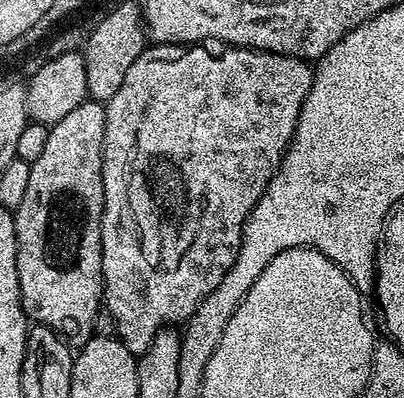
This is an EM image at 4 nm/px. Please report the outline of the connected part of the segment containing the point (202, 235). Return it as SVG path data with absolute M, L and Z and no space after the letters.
M180 44L149 45L142 52L142 56L138 56L138 60L134 60L134 64L130 64L130 69L126 72L126 77L122 80L122 85L118 87L118 92L114 92L114 96L104 107L104 111L106 112L106 132L104 133L104 151L102 152L102 184L104 185L104 211L102 212L103 305L106 307L107 313L112 315L112 319L116 324L115 337L120 339L120 343L122 343L130 353L137 356L144 354L146 348L150 348L150 340L154 340L154 336L158 336L160 330L172 328L177 324L187 322L189 316L198 308L198 304L202 304L202 300L206 300L206 296L210 296L210 292L214 292L214 288L218 288L218 284L222 284L226 272L230 272L230 268L234 268L234 260L238 260L238 248L242 244L244 222L248 219L248 213L254 208L254 204L258 204L258 200L262 196L262 192L268 187L268 182L272 178L272 175L275 174L279 168L296 131L298 116L302 112L302 104L306 100L306 96L312 87L314 70L305 59L291 58L285 54L272 54L269 50L254 50L251 48L228 48L223 51L225 54L219 58L218 55L211 54L208 50L211 49L204 44L192 44L187 48Z

